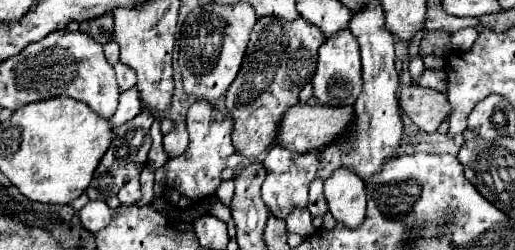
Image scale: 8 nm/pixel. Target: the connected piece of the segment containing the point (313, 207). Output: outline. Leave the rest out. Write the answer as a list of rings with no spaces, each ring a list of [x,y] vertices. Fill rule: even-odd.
[[[315,180],[311,182],[309,186],[309,206],[307,210],[311,212],[313,218],[323,218],[329,208],[327,208],[327,202],[325,202],[325,196],[323,196],[323,180]]]

